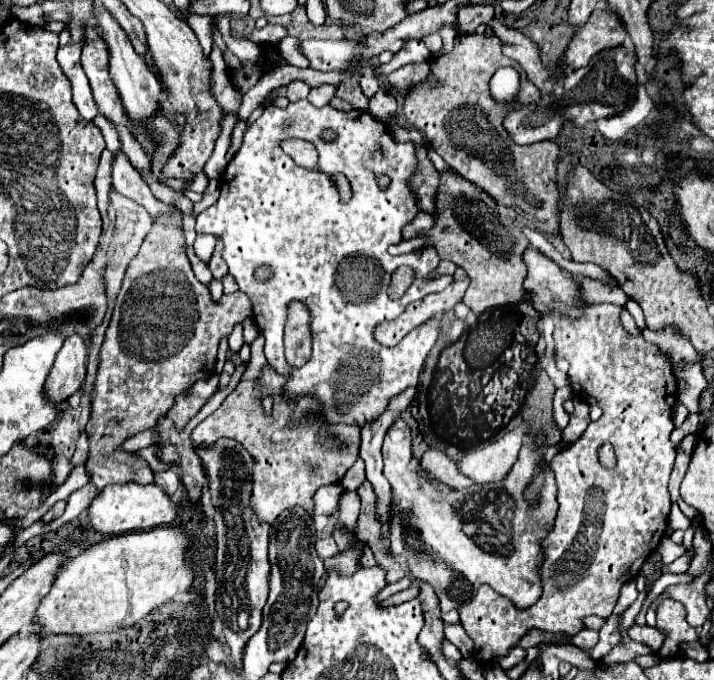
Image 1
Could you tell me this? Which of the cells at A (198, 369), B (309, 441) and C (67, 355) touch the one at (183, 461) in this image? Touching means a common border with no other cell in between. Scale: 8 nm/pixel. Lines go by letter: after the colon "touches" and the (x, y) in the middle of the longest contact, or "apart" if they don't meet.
A: touches (158, 418)
B: touches (209, 415)
C: apart

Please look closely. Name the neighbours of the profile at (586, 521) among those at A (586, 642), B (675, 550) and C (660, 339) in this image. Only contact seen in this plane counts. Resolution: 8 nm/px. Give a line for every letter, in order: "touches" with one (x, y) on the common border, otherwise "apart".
A: touches (576, 633)
B: touches (660, 541)
C: touches (660, 349)

